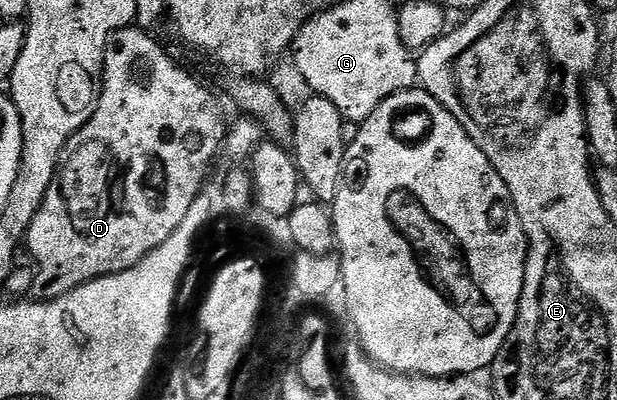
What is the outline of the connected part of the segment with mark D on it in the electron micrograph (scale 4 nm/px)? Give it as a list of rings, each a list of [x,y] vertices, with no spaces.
[[[132,25],[114,31],[107,40],[99,103],[93,117],[69,137],[45,201],[29,225],[25,249],[36,263],[35,271],[43,286],[40,300],[55,299],[91,279],[134,267],[144,255],[169,241],[173,229],[185,221],[189,205],[204,190],[207,170],[227,138],[228,124],[223,123],[223,111],[214,93],[175,63],[151,35]]]

